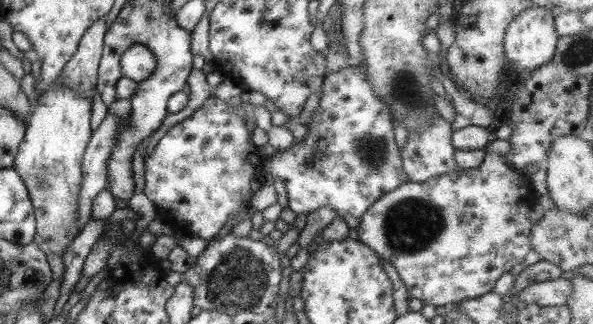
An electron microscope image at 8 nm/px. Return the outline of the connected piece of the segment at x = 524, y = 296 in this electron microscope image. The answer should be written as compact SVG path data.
M561 277L549 282L535 282L519 291L519 302L537 306L561 306L572 293L570 280Z

